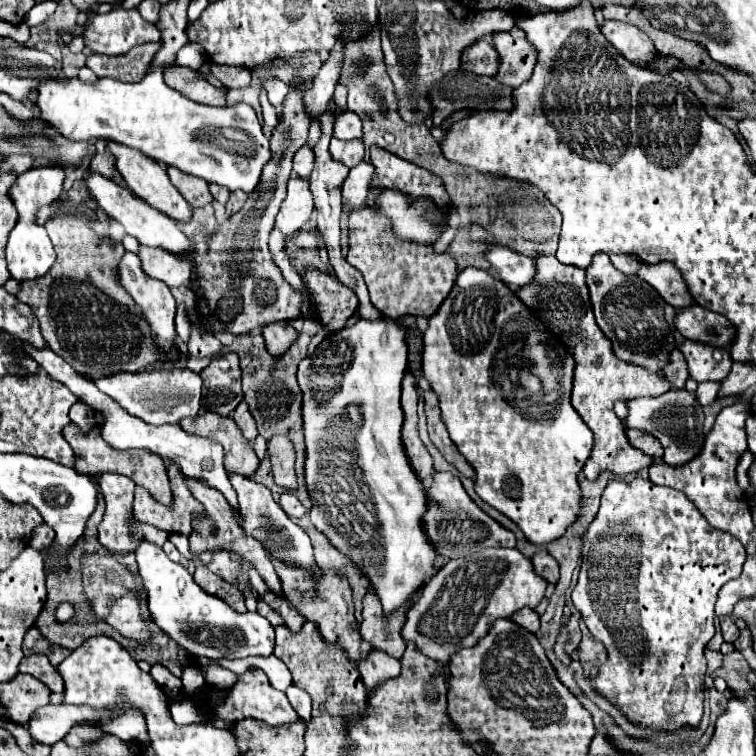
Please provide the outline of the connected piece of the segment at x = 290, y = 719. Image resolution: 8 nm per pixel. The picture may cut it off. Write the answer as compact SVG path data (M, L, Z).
M248 669L248 671L240 677L240 681L230 689L230 695L226 697L224 705L218 705L218 707L210 707L210 705L208 705L204 717L206 717L204 723L212 723L214 717L226 719L226 721L232 721L232 723L250 717L250 719L260 719L260 721L264 721L264 723L268 723L268 725L274 725L274 727L276 727L276 725L284 725L284 723L294 723L294 721L300 719L298 713L292 709L292 705L290 705L286 693L276 691L276 689L268 683L264 671L260 671L260 669L254 669L254 671Z

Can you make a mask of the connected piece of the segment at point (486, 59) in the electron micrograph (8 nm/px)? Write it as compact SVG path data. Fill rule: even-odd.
M480 39L462 53L462 69L474 75L494 77L498 73L498 53L494 51L492 39Z

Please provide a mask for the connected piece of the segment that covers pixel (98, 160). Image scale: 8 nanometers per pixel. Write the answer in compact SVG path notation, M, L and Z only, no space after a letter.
M104 147L104 149L100 149L96 155L94 155L94 159L92 159L92 163L90 163L90 173L102 173L106 179L116 179L118 177L118 171L116 171L116 167L114 167L114 157L110 155L110 151L108 151L108 147Z

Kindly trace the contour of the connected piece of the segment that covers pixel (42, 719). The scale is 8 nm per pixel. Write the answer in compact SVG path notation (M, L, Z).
M48 703L46 713L36 713L24 727L42 745L54 745L66 737L74 723L98 723L98 711L92 707L74 707L70 703Z

